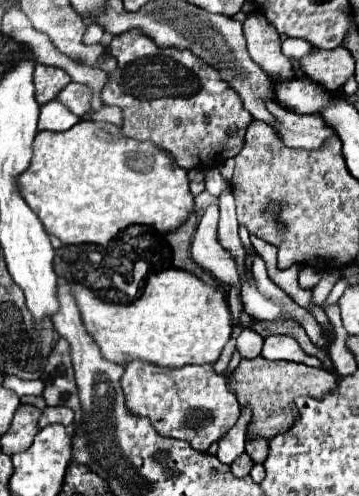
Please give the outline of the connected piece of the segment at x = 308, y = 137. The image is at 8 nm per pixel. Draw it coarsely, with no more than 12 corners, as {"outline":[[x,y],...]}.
{"outline":[[272,101],[276,133],[290,147],[320,149],[334,129]]}

